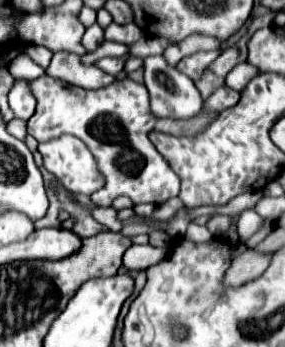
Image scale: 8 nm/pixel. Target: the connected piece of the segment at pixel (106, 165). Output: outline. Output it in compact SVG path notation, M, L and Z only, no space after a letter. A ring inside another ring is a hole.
M41 76L29 82L29 88L37 100L37 110L27 122L27 132L37 142L47 142L63 134L81 138L97 158L101 172L105 172L105 188L91 194L91 202L105 208L111 206L119 196L129 196L135 204L155 205L177 197L181 180L155 150L147 134L156 130L175 136L194 137L219 116L215 110L201 110L189 120L155 118L149 108L149 92L145 84L133 82L131 78L115 80L99 90L85 90L63 80Z

